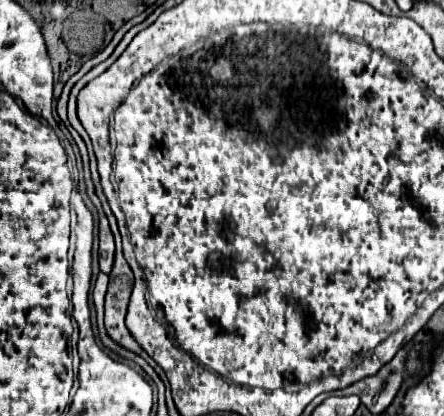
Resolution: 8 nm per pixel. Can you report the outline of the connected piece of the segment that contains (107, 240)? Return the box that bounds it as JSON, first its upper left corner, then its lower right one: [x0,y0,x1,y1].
[99,226,115,274]

